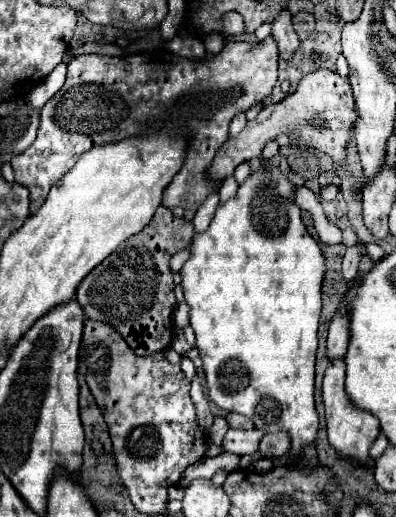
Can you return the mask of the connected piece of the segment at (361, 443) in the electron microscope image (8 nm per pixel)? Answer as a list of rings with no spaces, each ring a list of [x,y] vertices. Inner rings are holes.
[[[332,361],[324,373],[324,405],[326,405],[326,425],[328,441],[342,455],[358,463],[366,463],[370,457],[370,447],[380,435],[380,425],[366,411],[356,411],[344,393],[344,361]]]

